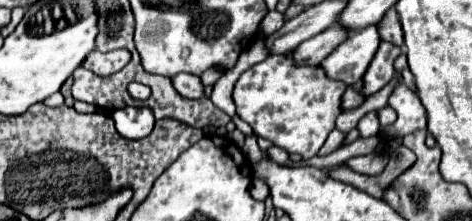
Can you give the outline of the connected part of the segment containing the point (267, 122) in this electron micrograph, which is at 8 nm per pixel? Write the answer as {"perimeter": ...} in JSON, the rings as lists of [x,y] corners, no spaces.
{"perimeter":[[[267,56],[239,76],[233,88],[233,100],[239,118],[245,120],[257,136],[285,148],[289,154],[295,152],[301,154],[303,160],[309,160],[335,128],[345,88],[347,86],[339,80],[329,80],[319,66],[295,66],[289,56]]]}

